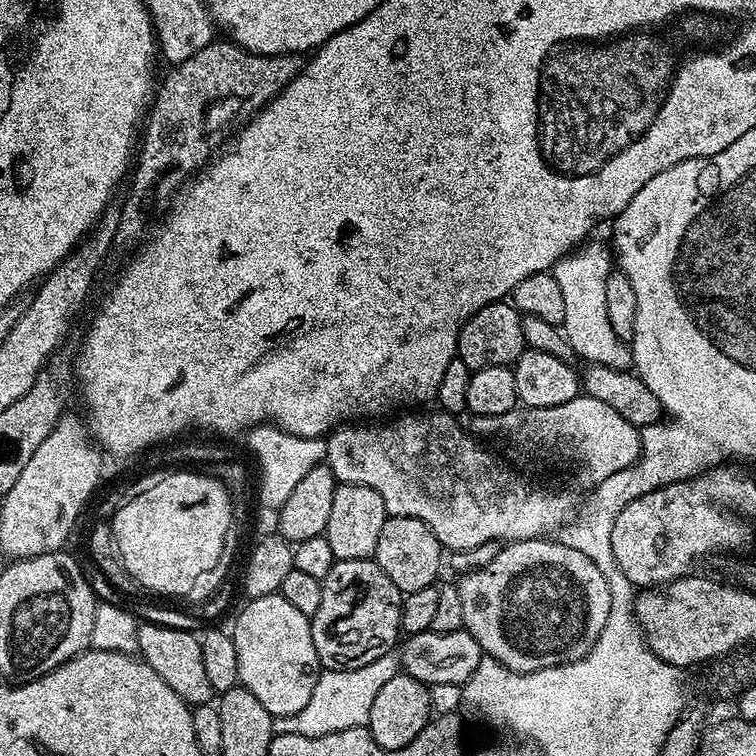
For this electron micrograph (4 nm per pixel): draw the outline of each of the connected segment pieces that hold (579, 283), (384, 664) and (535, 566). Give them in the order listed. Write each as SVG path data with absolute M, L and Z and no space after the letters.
M592 243L579 245L550 269L566 302L562 331L581 361L628 370L632 368L631 347L618 339L614 330L610 330L610 318L606 311L606 278L614 270L614 256L607 243Z
M391 655L378 658L366 666L358 666L358 670L321 671L318 682L314 682L314 694L310 694L310 702L306 702L298 714L279 717L274 724L275 731L321 736L334 734L338 730L365 727L370 718L370 706L374 706L374 694L378 694L378 690L382 690L382 686L386 686L386 682L390 682L397 672Z
M548 538L505 543L486 566L463 573L458 580L464 628L476 639L485 657L493 656L495 663L508 667L510 672L538 671L582 659L602 634L609 617L609 587L598 566L586 554L561 544L559 539L544 539Z

